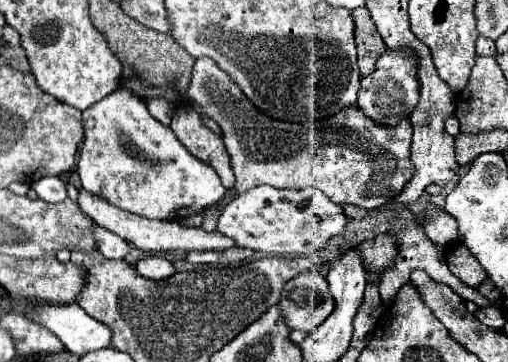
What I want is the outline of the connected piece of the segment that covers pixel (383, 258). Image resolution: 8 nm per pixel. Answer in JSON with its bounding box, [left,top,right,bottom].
[358,234,396,272]

